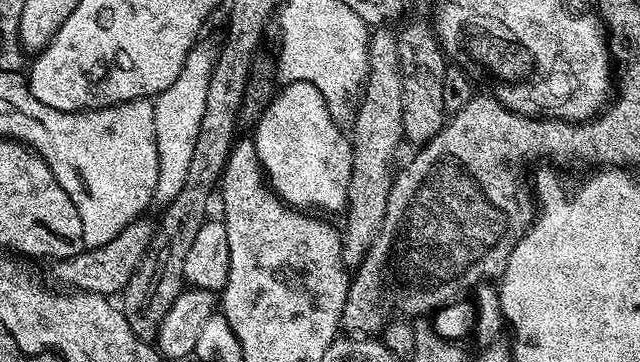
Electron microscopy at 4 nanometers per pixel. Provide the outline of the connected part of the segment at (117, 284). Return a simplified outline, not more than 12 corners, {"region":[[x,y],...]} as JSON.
{"region":[[153,223],[129,224],[104,246],[49,265],[66,290],[121,293]]}

